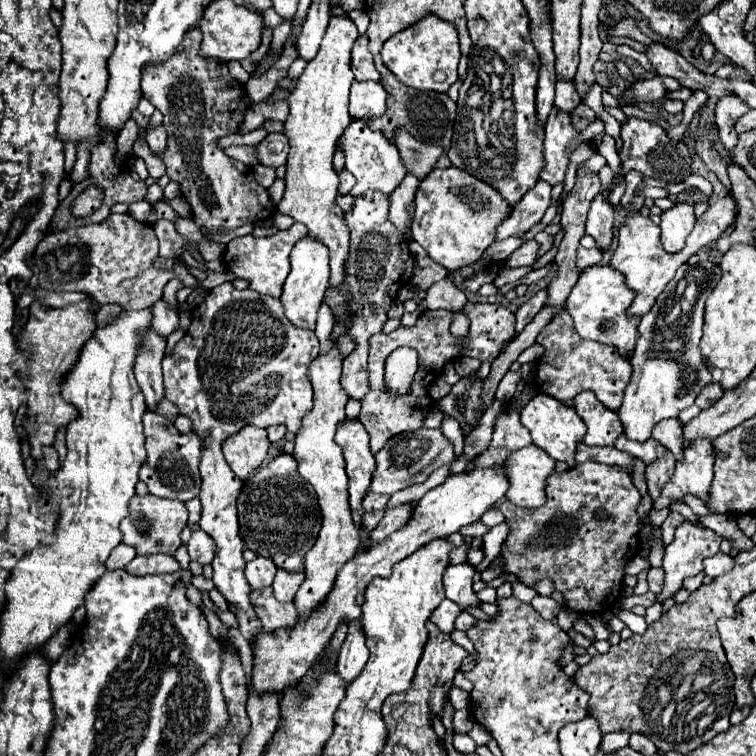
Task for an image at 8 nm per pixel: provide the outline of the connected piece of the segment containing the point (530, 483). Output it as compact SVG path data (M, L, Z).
M530 444L506 458L510 490L506 498L520 508L540 508L546 502L546 480L554 472L556 460Z

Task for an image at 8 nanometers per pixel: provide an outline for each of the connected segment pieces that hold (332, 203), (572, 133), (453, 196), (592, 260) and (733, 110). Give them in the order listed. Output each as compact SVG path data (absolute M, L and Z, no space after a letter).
M332 16L326 28L324 40L316 58L308 62L296 88L288 98L290 114L284 122L284 134L290 140L290 154L286 166L286 190L278 204L278 212L292 216L308 228L308 234L322 240L330 250L330 286L338 286L344 280L342 264L348 256L348 228L344 224L344 212L336 206L338 196L338 174L332 168L332 156L336 140L350 124L348 114L348 90L354 82L350 70L350 52L358 38L356 24L350 16Z
M558 106L552 108L544 130L546 130L546 140L544 140L546 166L544 166L540 178L552 186L564 184L566 168L568 168L570 156L572 156L572 152L568 148L580 136L580 130L574 128L570 114L562 112Z
M450 166L434 168L418 186L416 216L412 222L412 238L428 252L428 256L448 270L474 264L482 252L494 242L496 226L510 216L512 208L490 184Z
M578 246L578 260L576 260L576 266L578 266L580 270L584 270L584 268L588 268L588 266L594 266L594 264L598 264L600 260L602 260L602 252L600 252L600 250L596 250L596 248L588 250L588 248Z
M722 96L716 104L716 124L718 124L718 136L720 142L724 144L724 150L730 158L730 150L736 144L736 132L734 132L734 122L748 112L748 104L742 104L738 96Z

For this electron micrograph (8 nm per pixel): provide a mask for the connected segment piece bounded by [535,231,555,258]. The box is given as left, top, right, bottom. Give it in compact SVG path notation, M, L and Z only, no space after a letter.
M541 231L535 236L535 241L537 241L540 244L540 249L537 254L537 258L540 258L543 256L548 250L550 250L553 241L554 236L548 235L547 232Z

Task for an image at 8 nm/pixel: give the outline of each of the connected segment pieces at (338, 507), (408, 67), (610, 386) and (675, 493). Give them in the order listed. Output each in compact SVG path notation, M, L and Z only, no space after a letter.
M336 346L324 354L318 356L310 364L310 380L314 388L314 408L304 416L302 428L296 434L296 448L294 448L294 458L298 462L298 472L302 478L306 478L316 494L318 494L318 504L322 512L322 528L316 544L312 550L306 552L304 556L304 574L306 580L302 582L300 590L296 592L294 606L298 608L298 618L300 622L310 618L310 614L320 608L326 602L326 596L332 592L336 584L336 576L342 570L342 566L356 556L360 550L360 528L354 524L350 506L348 506L348 476L344 472L344 456L338 444L334 442L336 436L336 426L344 422L344 406L348 402L348 394L340 384L340 372L342 372L342 356L338 354Z
M424 16L418 24L394 34L382 46L382 60L398 80L410 88L446 92L458 78L456 68L460 61L458 30L438 16Z
M566 312L554 316L554 320L538 334L536 342L546 348L544 356L536 362L538 374L534 384L538 392L550 394L562 404L572 406L572 398L578 392L592 390L606 408L618 410L618 404L622 404L622 392L630 382L630 356L622 356L614 346L580 338Z
M696 440L686 448L684 460L676 462L674 476L666 482L660 496L682 500L688 494L698 496L702 502L710 498L710 486L714 478L714 448L710 440Z

